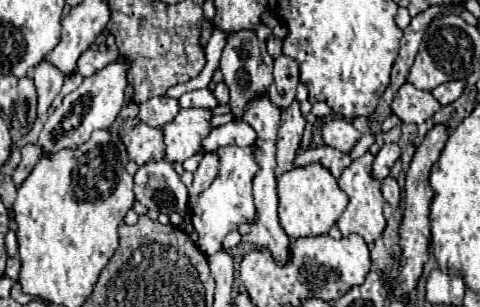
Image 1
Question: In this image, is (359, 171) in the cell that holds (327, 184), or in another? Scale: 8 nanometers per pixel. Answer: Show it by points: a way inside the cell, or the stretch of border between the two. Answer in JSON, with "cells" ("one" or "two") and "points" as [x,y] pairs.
{"cells":"two","points":[[337,224],[338,218],[348,207],[349,202],[348,195],[342,190],[338,179]]}

